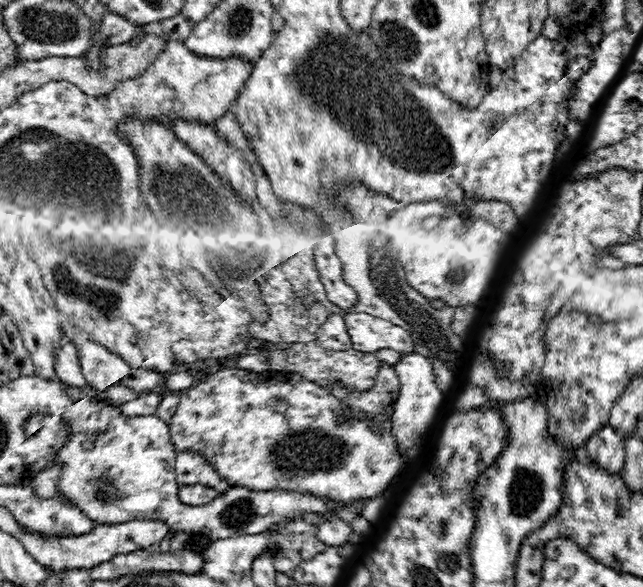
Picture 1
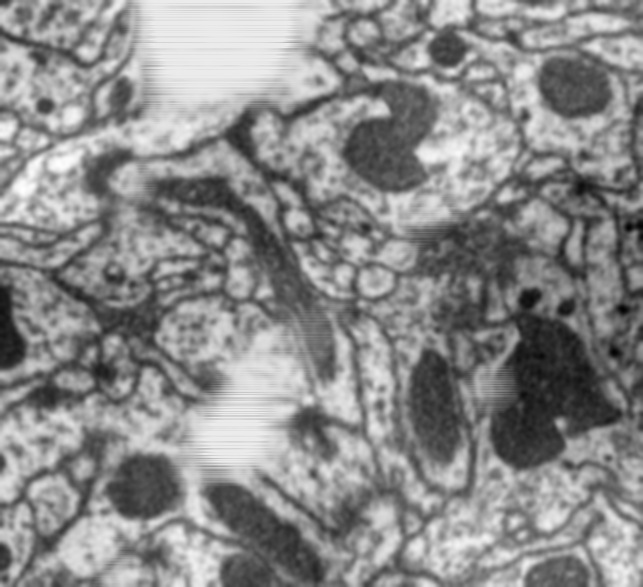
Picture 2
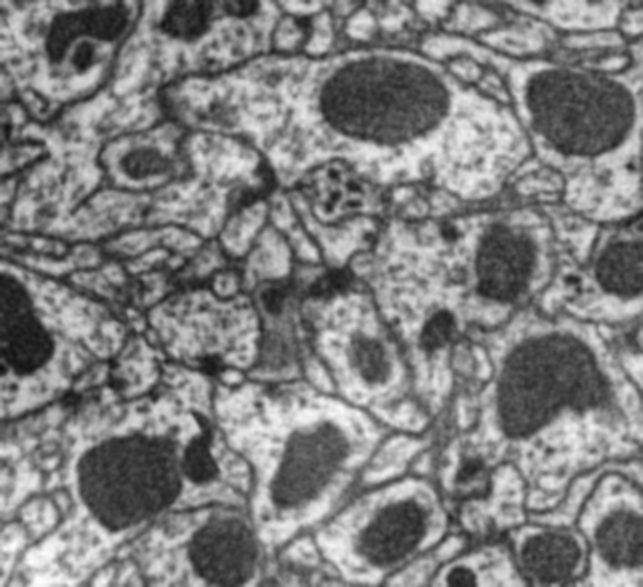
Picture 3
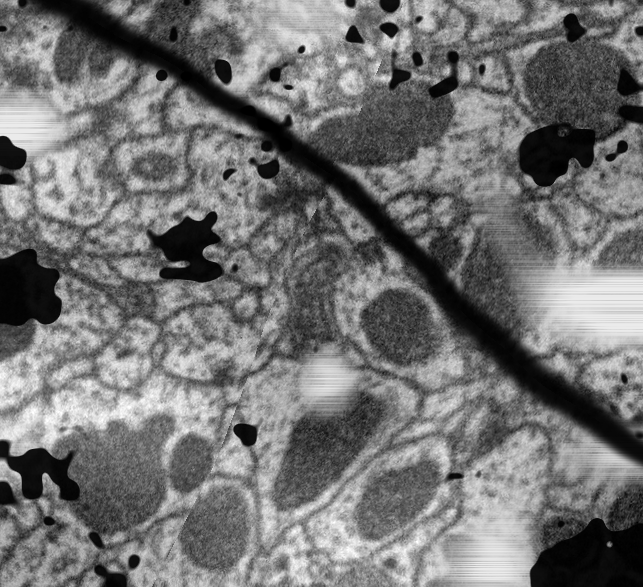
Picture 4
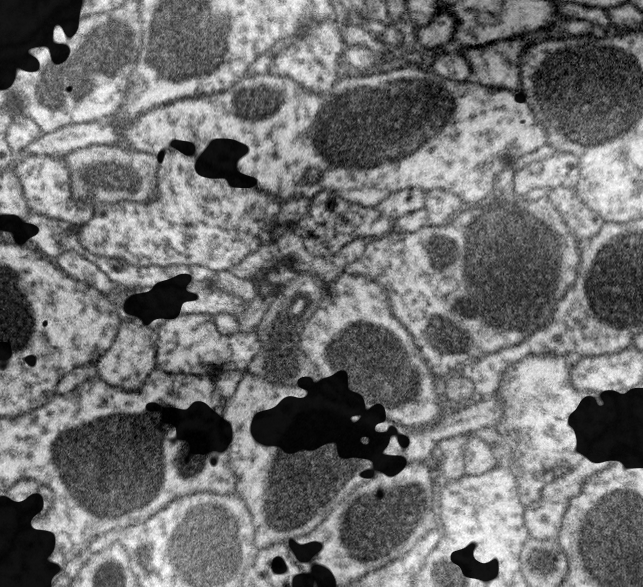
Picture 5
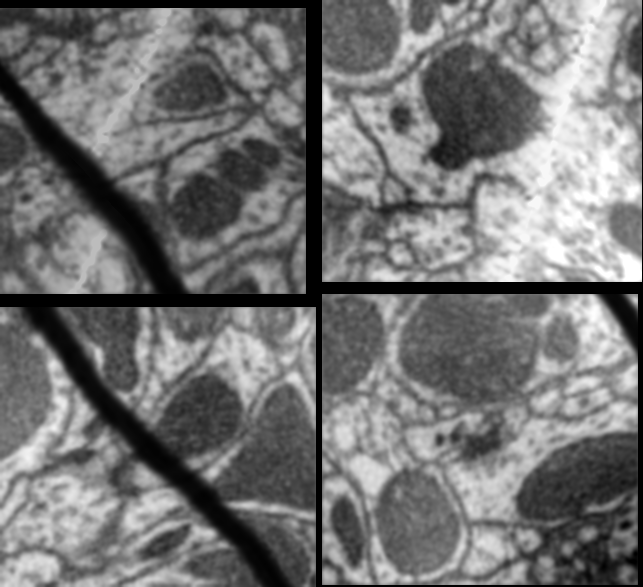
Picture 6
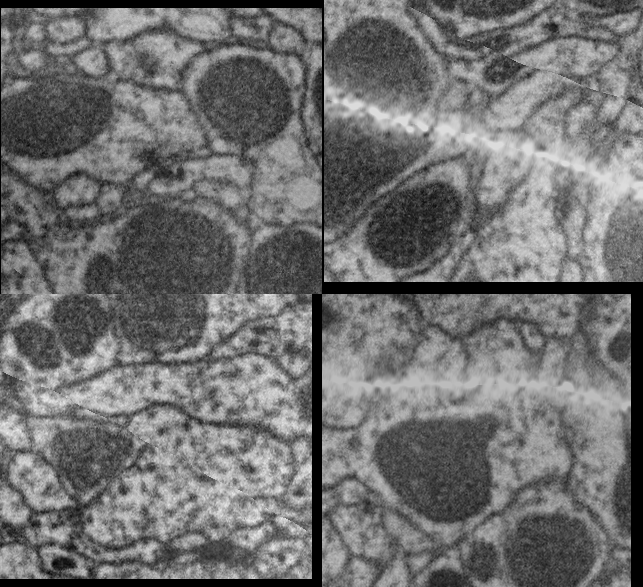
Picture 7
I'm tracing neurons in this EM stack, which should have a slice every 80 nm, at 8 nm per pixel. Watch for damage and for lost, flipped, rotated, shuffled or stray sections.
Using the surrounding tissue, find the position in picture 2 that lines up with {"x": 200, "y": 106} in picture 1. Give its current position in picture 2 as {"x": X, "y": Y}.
{"x": 427, "y": 539}

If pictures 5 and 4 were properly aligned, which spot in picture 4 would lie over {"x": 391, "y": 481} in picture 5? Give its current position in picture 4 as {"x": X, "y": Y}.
{"x": 409, "y": 450}

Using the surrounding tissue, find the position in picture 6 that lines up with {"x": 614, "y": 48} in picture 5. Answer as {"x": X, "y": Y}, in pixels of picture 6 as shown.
{"x": 409, "y": 574}

